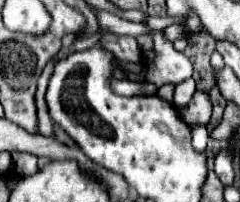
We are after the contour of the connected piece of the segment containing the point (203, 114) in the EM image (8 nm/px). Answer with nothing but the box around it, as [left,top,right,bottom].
[176,91,212,129]

